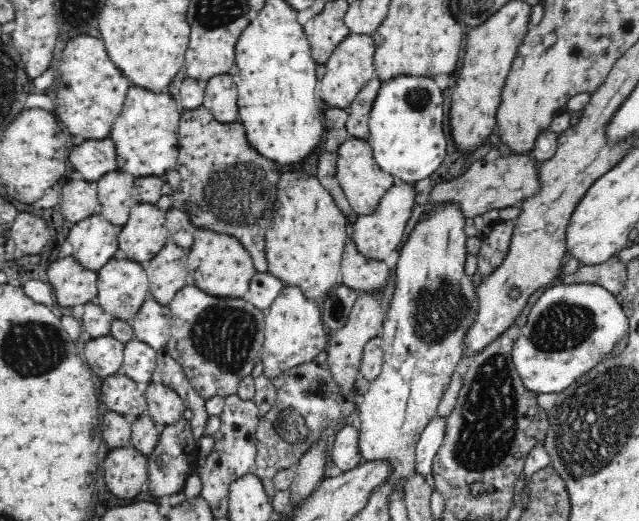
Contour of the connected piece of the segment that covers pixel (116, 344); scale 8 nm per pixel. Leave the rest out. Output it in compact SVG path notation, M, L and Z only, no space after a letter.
M110 334L91 339L85 344L84 360L103 379L115 375L124 360L124 345Z

